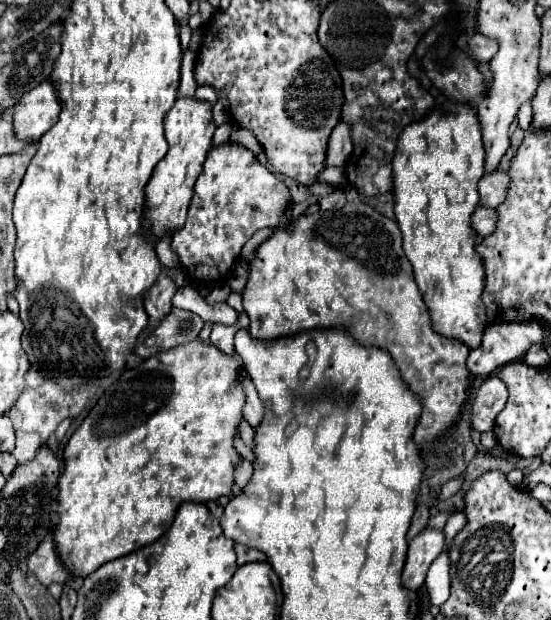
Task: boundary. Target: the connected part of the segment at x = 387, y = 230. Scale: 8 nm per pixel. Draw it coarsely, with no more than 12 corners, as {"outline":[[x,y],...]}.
{"outline":[[355,189],[259,245],[257,341],[347,325],[423,403],[461,413],[469,347],[433,329],[397,221]]}

